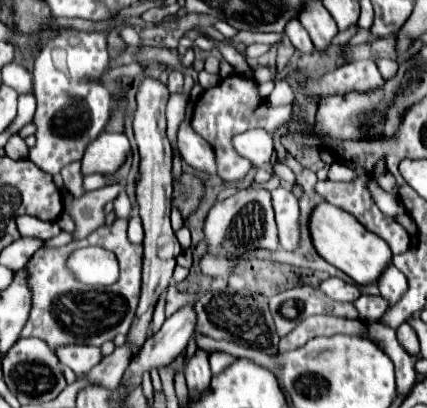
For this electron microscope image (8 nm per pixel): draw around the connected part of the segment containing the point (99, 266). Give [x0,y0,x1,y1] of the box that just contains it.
[67,246,119,282]

